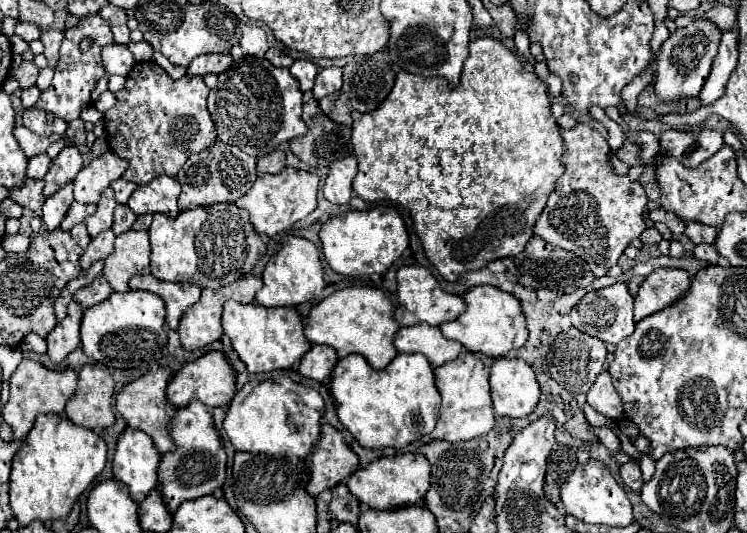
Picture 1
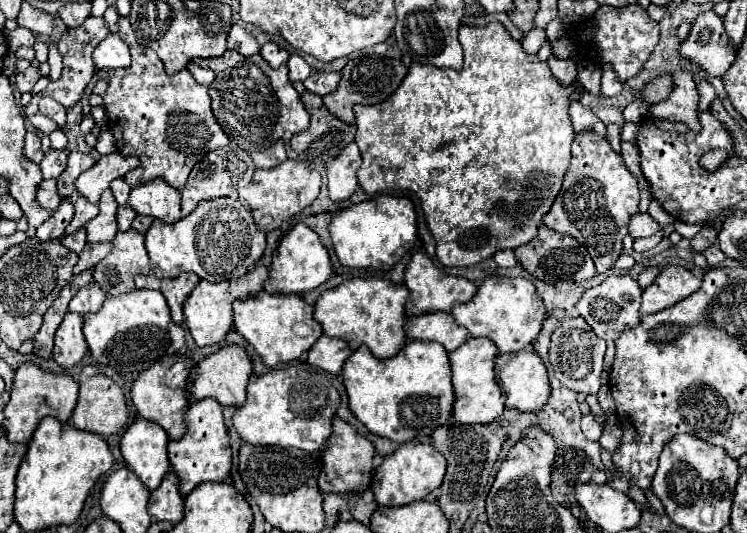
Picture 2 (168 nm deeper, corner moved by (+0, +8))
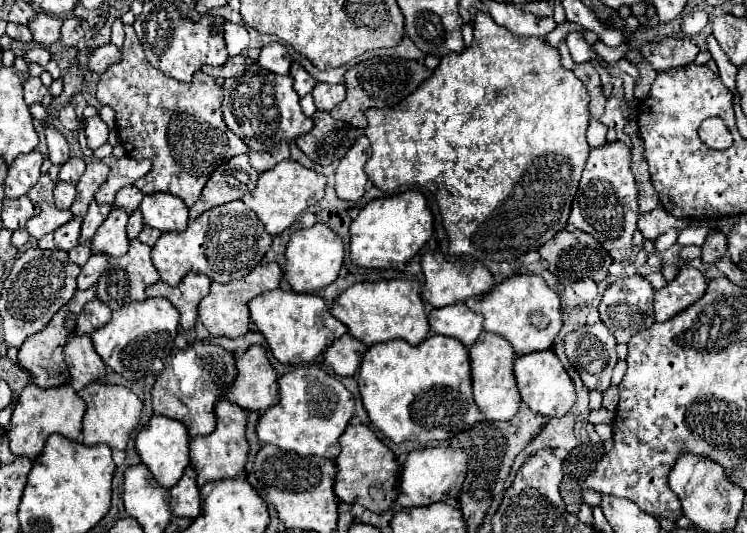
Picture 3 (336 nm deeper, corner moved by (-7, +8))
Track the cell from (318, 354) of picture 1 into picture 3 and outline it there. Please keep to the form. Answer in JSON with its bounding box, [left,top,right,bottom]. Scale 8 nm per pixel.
[324,333,366,377]

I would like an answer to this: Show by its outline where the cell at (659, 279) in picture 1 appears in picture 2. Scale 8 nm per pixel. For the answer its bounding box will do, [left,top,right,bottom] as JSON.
[641,267,701,315]

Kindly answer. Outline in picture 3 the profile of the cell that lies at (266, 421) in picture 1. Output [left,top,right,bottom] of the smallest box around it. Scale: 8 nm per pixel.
[256,365,354,459]

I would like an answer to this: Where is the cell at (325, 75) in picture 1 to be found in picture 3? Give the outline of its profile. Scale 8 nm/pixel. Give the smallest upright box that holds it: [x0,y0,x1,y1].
[312,83,346,111]

